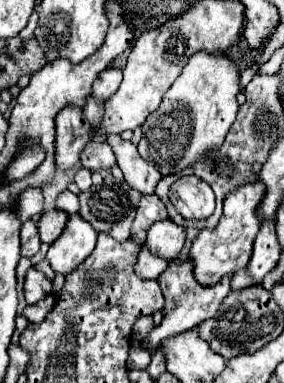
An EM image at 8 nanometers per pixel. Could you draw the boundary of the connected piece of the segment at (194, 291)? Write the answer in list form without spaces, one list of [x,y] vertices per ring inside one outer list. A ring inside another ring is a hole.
[[[186,259],[186,261],[170,261],[166,271],[158,277],[158,283],[160,283],[160,289],[166,297],[166,307],[164,307],[164,319],[158,327],[154,327],[150,331],[150,335],[144,339],[146,347],[150,351],[158,349],[160,343],[168,337],[174,337],[178,333],[184,333],[196,325],[200,325],[202,321],[206,321],[208,317],[214,317],[214,313],[218,311],[222,299],[230,293],[230,281],[232,281],[234,273],[230,273],[230,277],[224,277],[222,281],[218,281],[218,285],[212,285],[210,289],[206,289],[204,285],[198,285],[198,281],[194,279],[194,271],[192,271],[192,261]]]

